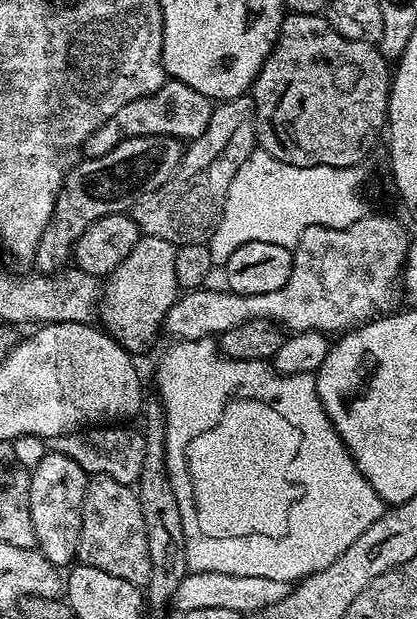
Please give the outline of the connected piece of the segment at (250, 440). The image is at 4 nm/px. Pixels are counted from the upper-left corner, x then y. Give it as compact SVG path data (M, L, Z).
M212 337L185 339L172 346L176 347L169 349L168 356L161 361L156 371L156 387L160 390L158 398L166 417L164 460L168 466L170 485L174 485L174 497L178 497L180 510L186 516L186 557L189 568L230 573L238 577L274 577L299 581L338 561L338 557L342 557L342 553L346 553L346 549L350 549L350 545L354 545L354 541L358 541L358 537L362 537L362 533L366 533L366 529L370 529L370 525L374 525L374 521L384 514L386 504L357 469L351 453L344 446L344 440L330 421L328 410L316 392L316 375L282 375L271 362L263 359L229 359L227 355L218 353L217 340Z

